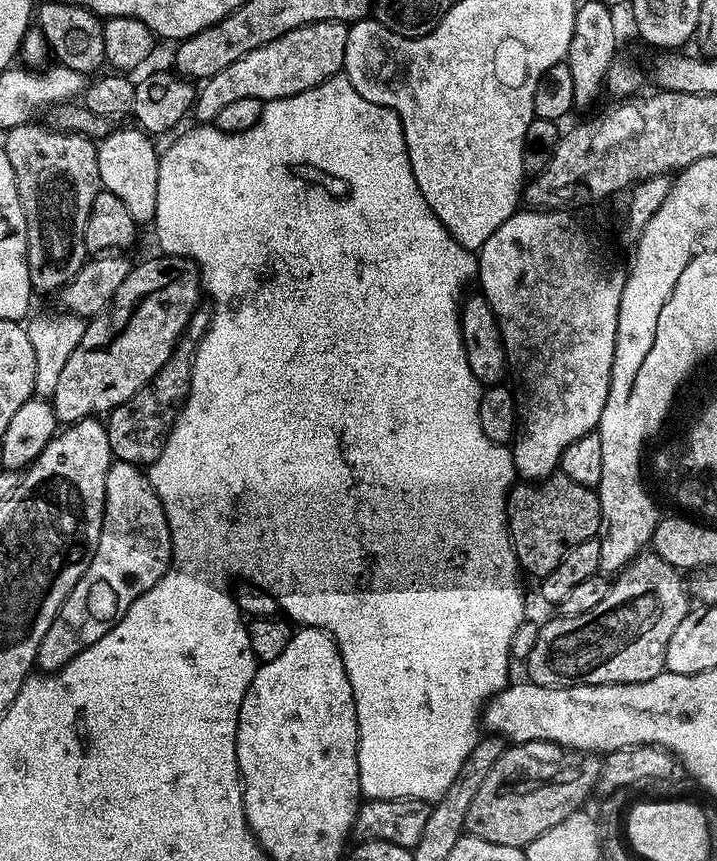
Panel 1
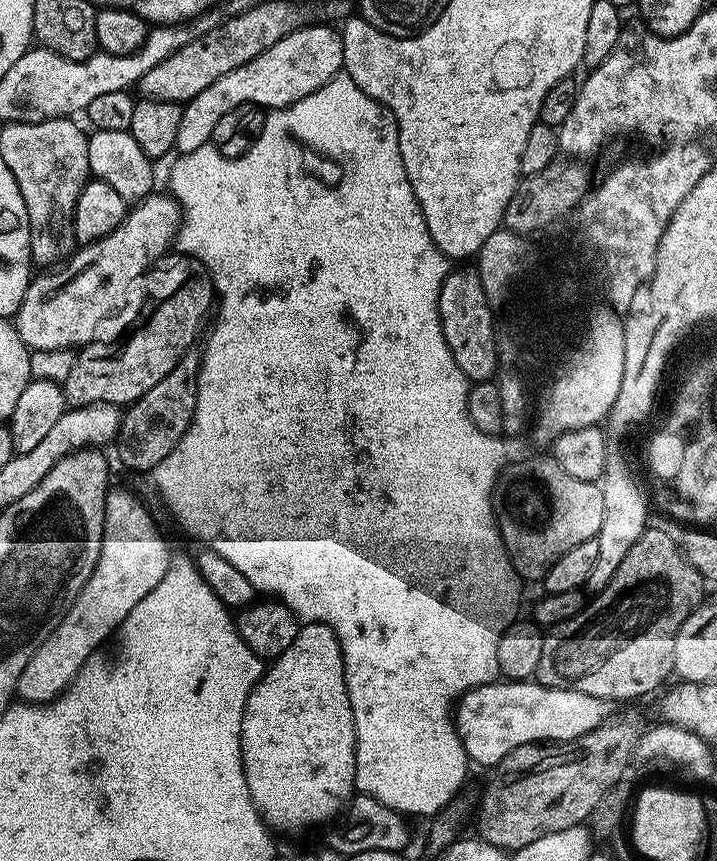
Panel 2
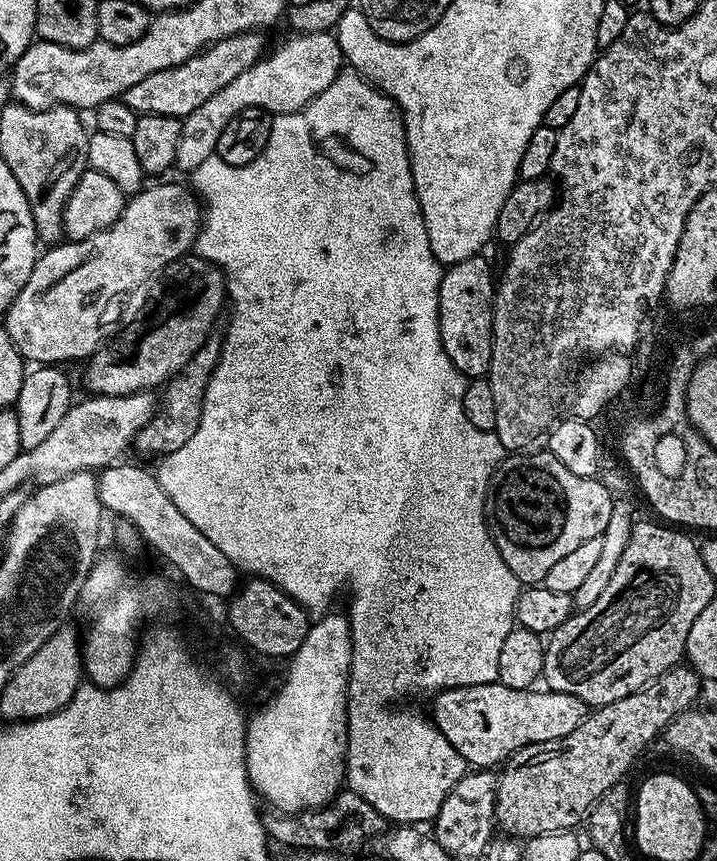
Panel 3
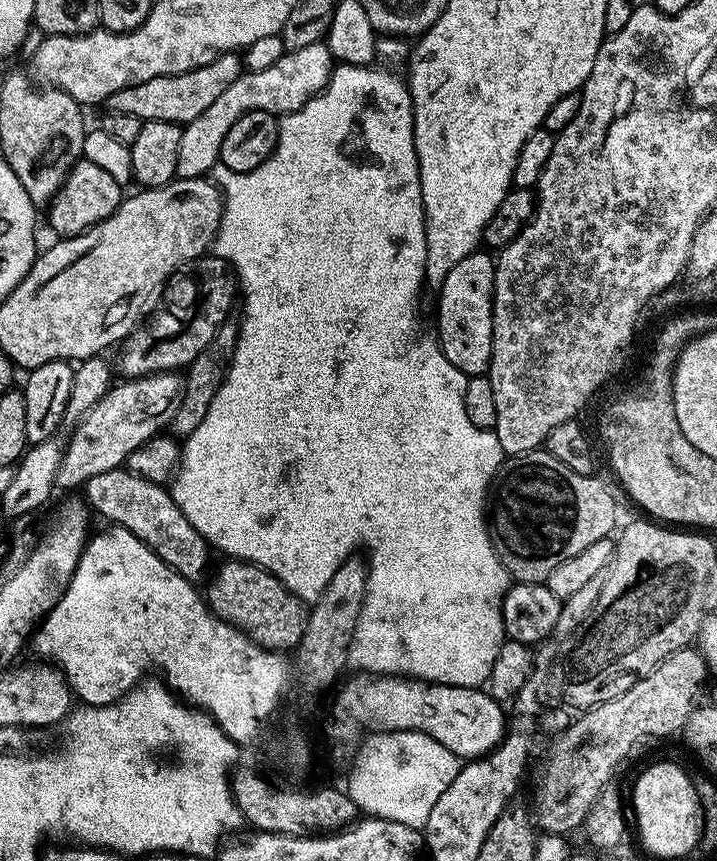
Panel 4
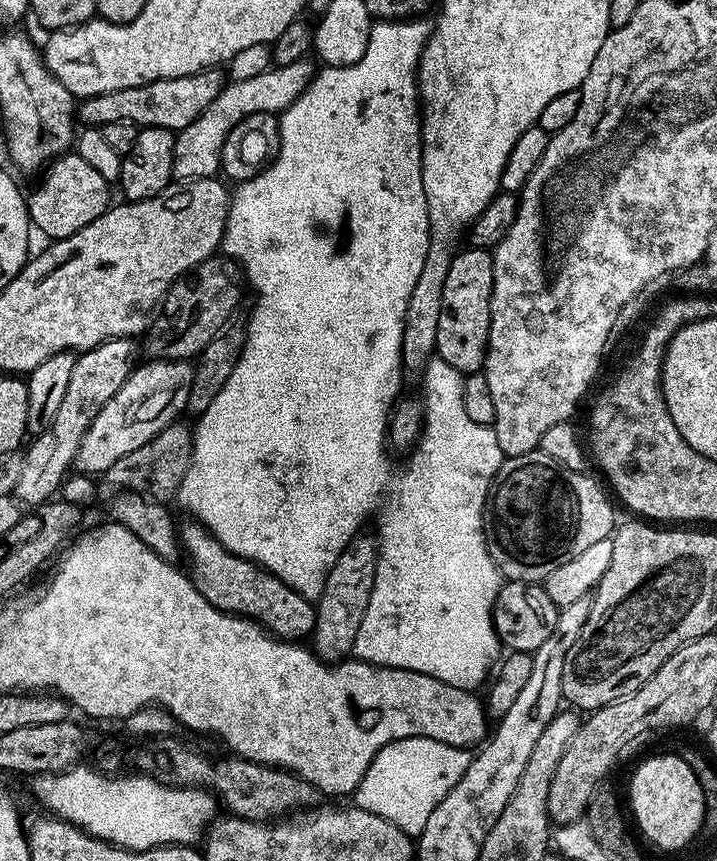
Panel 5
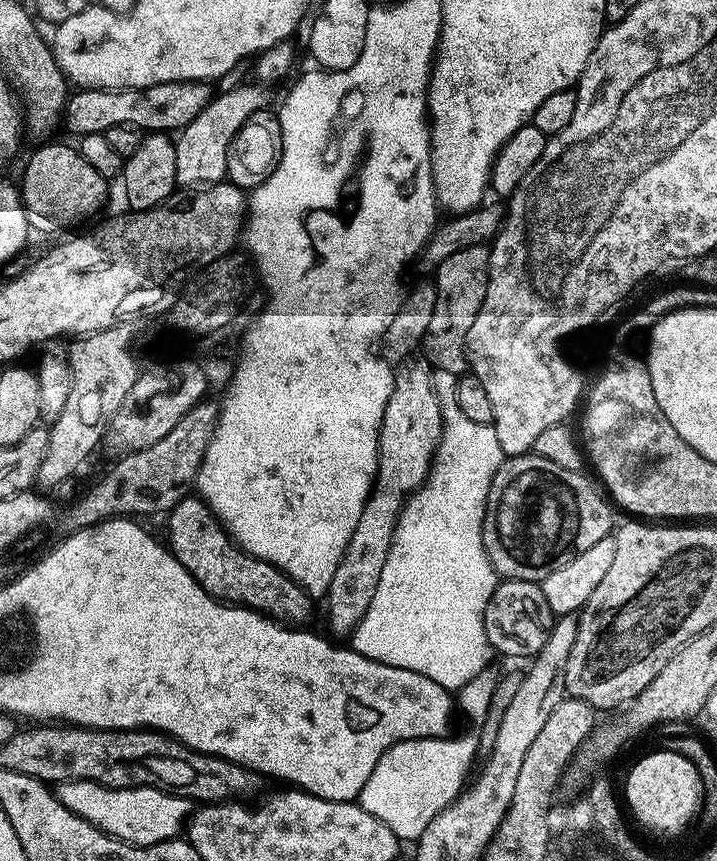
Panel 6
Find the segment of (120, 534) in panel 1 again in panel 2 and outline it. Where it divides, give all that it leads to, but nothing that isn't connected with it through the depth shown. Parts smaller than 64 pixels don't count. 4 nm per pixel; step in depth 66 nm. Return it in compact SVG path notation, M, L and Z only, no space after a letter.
M113 487L104 503L104 533L102 550L90 578L82 590L56 621L50 634L34 650L34 658L18 678L16 696L29 703L47 703L56 699L82 666L97 655L96 647L115 633L120 624L170 574L172 552L168 542L152 521L148 508L132 492Z

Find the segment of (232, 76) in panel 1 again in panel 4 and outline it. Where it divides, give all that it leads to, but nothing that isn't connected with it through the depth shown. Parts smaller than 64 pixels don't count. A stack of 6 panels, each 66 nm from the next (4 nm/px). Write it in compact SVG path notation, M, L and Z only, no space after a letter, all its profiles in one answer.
M319 42L302 49L285 51L273 64L260 68L257 72L245 71L198 118L194 118L182 128L182 142L178 146L178 162L176 163L176 176L181 180L190 178L204 178L216 167L222 138L230 131L230 126L242 118L242 114L262 110L273 114L287 114L296 112L307 100L317 96L332 78L334 61L332 52L327 43Z

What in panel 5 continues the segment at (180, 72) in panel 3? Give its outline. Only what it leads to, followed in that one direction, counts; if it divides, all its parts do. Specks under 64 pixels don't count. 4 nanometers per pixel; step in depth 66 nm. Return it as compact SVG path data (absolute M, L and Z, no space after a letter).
M220 62L217 68L201 66L186 74L174 74L174 78L158 78L150 82L142 82L142 86L130 86L122 90L110 90L110 94L102 94L97 100L91 101L90 108L97 121L106 118L134 118L141 124L161 124L185 128L226 86L234 79L234 72L227 68L227 63Z

